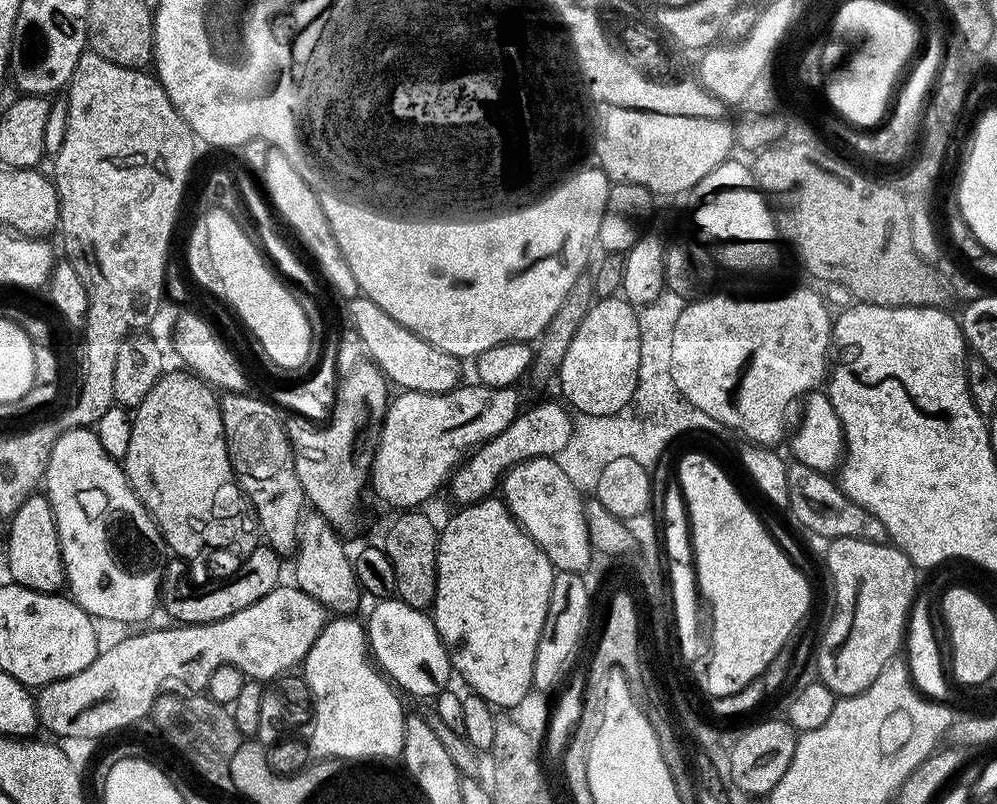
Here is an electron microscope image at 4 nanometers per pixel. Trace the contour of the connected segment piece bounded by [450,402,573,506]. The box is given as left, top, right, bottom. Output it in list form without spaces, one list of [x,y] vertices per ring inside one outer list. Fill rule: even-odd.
[[[563,403],[536,404],[533,408],[525,407],[517,415],[515,422],[502,434],[498,434],[486,444],[481,444],[461,463],[450,477],[452,496],[457,505],[467,506],[491,497],[503,481],[504,473],[514,464],[524,460],[533,460],[539,456],[555,457],[566,446],[572,434],[573,417]]]

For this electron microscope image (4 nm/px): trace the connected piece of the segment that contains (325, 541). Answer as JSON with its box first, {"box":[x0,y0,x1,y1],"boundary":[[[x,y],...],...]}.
{"box":[294,510,362,615],"boundary":[[[312,510],[301,517],[298,525],[298,543],[294,568],[295,587],[312,597],[335,615],[355,615],[359,608],[362,589],[357,582],[351,555],[340,542],[337,529],[319,512]]]}

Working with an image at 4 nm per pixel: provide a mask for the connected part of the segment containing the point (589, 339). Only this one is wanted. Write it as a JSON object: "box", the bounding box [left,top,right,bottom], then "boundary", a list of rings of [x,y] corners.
{"box":[556,296,640,416],"boundary":[[[622,296],[605,297],[581,315],[579,328],[556,373],[563,401],[573,411],[592,416],[612,415],[630,402],[640,363],[637,309]]]}

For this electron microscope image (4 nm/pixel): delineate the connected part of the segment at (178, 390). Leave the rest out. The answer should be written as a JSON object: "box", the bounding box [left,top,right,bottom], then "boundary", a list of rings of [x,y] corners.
{"box":[122,370,262,560],"boundary":[[[188,370],[179,371],[165,371],[134,409],[130,450],[126,450],[122,461],[128,484],[159,526],[165,545],[171,551],[173,548],[178,555],[188,560],[204,556],[207,552],[240,552],[241,557],[249,556],[261,543],[262,533],[256,513],[242,495],[232,471],[228,447],[224,441],[220,400],[217,393],[199,376]]]}

